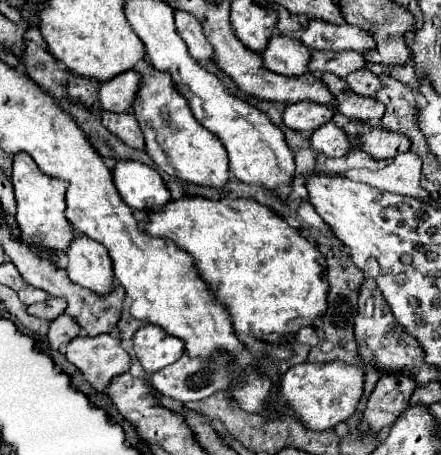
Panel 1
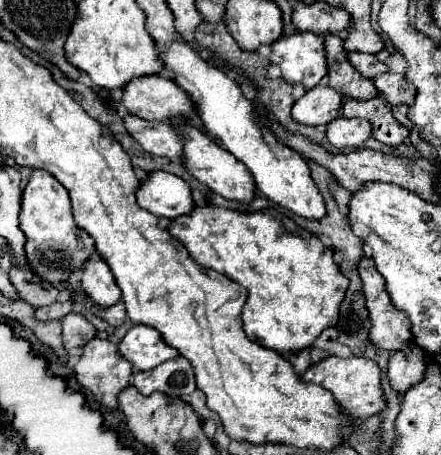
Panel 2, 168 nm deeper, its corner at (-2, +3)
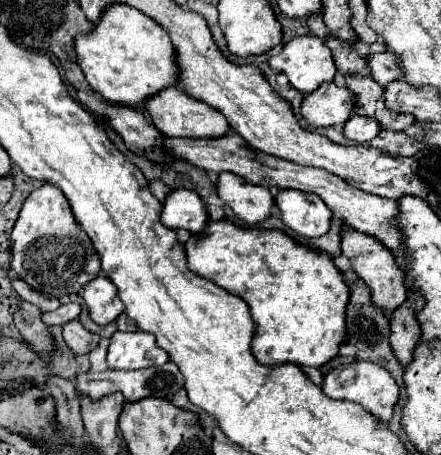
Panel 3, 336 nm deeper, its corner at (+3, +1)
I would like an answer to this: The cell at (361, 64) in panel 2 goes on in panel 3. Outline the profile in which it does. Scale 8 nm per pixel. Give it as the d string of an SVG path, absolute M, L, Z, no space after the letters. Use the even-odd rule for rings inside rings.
M392 51L370 55L368 61L370 61L370 69L372 69L372 79L376 83L380 83L382 87L386 83L402 79L402 69L398 67L398 55L394 55Z

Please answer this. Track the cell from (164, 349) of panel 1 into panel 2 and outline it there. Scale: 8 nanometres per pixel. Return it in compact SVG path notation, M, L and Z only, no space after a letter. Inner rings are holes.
M133 325L119 343L119 353L133 363L137 371L149 371L167 359L175 359L179 351L167 345L157 329Z

